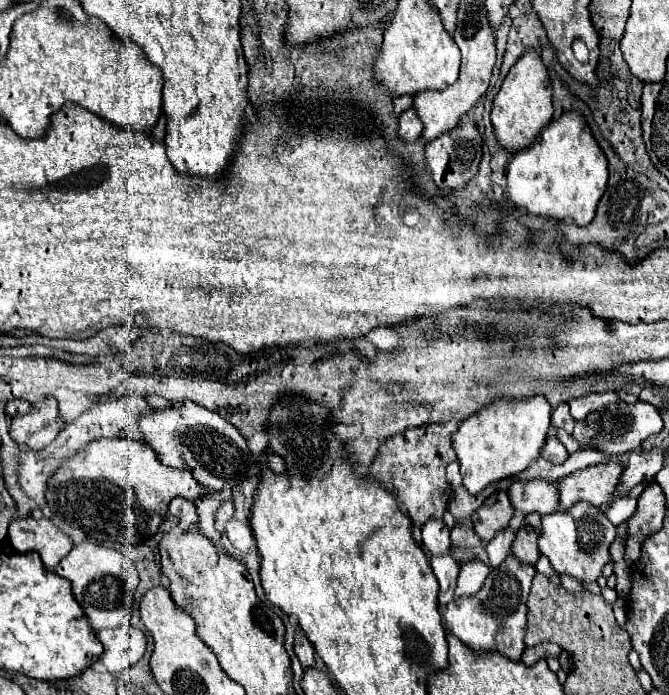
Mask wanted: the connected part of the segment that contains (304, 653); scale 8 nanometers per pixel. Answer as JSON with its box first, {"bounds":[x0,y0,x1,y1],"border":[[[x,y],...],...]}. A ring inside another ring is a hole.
{"bounds":[294,630,316,668],"border":[[[296,630],[296,636],[294,636],[294,652],[296,652],[296,656],[298,656],[298,660],[302,662],[304,668],[316,664],[314,662],[314,648],[312,648],[312,644],[308,642],[308,638],[306,638],[306,634],[302,630]]]}

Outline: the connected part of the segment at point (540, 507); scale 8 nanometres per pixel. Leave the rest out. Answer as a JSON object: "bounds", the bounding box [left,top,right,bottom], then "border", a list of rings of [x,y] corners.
{"bounds":[508,480,558,516],"border":[[[530,480],[530,482],[512,482],[508,488],[508,496],[512,500],[514,510],[524,514],[538,512],[542,516],[558,510],[558,486],[548,480]]]}

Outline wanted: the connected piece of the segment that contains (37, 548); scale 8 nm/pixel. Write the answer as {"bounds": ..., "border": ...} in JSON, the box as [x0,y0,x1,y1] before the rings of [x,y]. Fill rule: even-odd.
{"bounds":[8,516,72,570],"border":[[[32,516],[20,518],[20,520],[12,520],[10,528],[8,528],[8,538],[14,546],[16,552],[26,554],[26,552],[38,552],[46,570],[54,570],[58,566],[58,562],[72,550],[72,540],[68,538],[68,534],[64,534],[52,520],[48,518],[40,518],[34,520]]]}

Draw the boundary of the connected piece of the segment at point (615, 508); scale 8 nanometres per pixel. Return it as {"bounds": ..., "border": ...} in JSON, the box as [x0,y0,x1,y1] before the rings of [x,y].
{"bounds":[606,496,636,524],"border":[[[624,496],[620,500],[614,500],[608,510],[606,510],[606,516],[614,522],[614,524],[620,524],[620,522],[626,522],[636,510],[636,498],[630,498],[630,496]]]}

